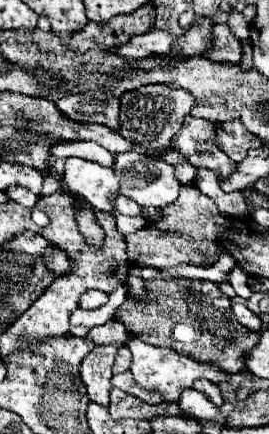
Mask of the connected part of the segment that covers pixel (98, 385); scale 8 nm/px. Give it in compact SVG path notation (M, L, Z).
M100 344L96 346L82 362L80 374L82 382L86 384L88 398L96 404L108 406L108 396L112 390L112 364L116 358L116 352L122 348L122 344Z

